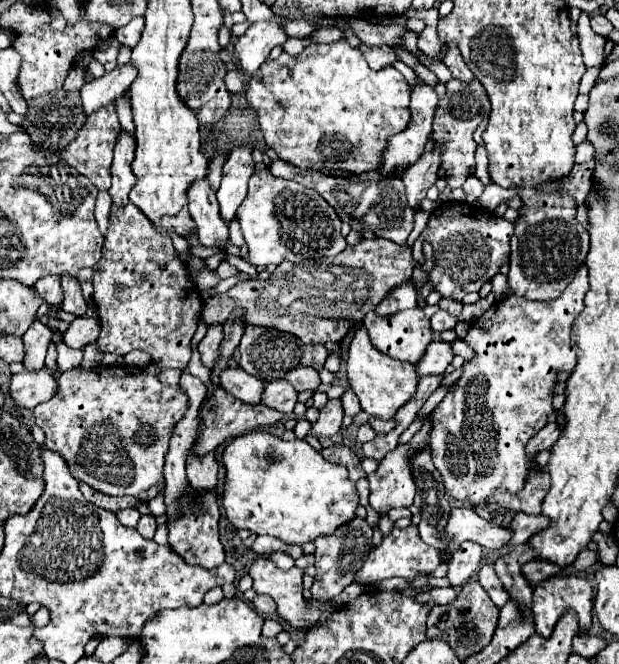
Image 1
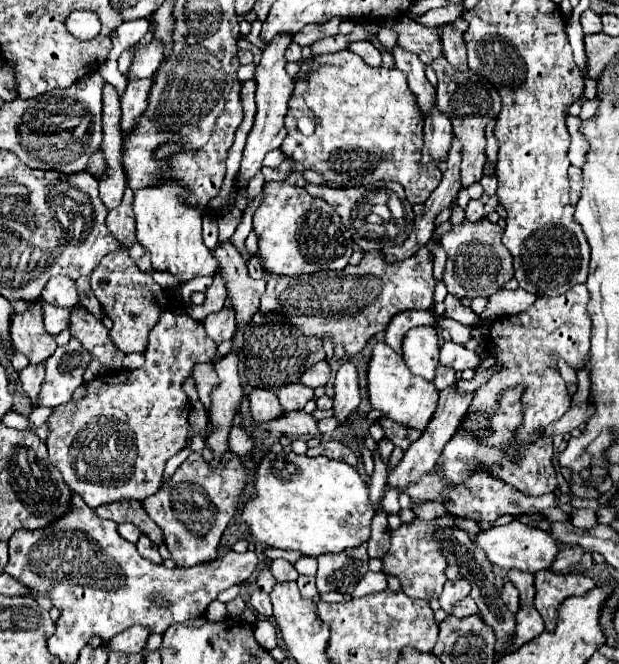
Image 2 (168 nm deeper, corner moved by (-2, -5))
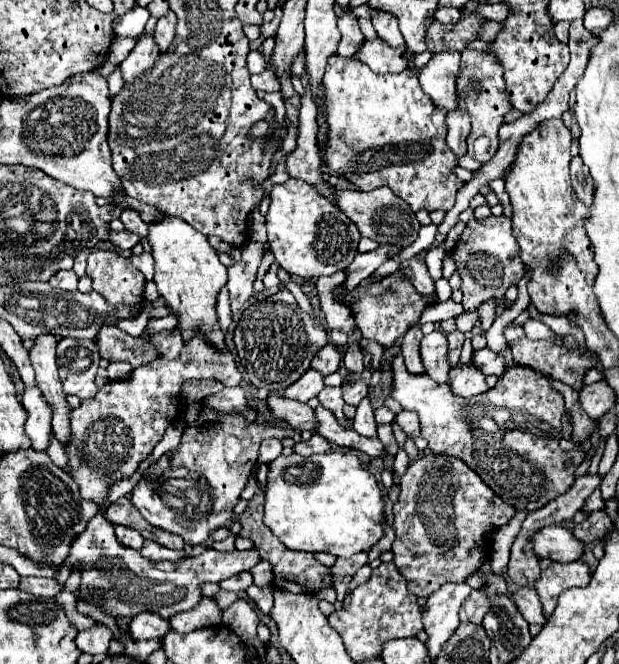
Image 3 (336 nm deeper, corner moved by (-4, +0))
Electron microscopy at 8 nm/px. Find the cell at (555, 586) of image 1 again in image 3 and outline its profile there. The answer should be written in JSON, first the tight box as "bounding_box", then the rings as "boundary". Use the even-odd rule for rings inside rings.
{"bounding_box":[536,561,590,619],"boundary":[[[540,561],[542,575],[536,581],[536,591],[540,597],[540,603],[544,607],[544,617],[548,619],[554,609],[558,595],[568,587],[586,587],[590,583],[590,569],[582,561],[570,561],[570,563],[554,563],[554,561]]]}

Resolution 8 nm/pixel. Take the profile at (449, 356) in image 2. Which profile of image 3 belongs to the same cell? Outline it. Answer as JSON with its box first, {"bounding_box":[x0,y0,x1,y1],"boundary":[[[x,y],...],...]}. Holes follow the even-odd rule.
{"bounding_box":[472,347,506,377],"boundary":[[[488,347],[480,349],[480,351],[474,351],[472,361],[474,361],[474,365],[478,365],[478,369],[482,369],[484,375],[496,375],[498,377],[498,375],[504,373],[504,367],[506,367],[504,357],[490,351]]]}

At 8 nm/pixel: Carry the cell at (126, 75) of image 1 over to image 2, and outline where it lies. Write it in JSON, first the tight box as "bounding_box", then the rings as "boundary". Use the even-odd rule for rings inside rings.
{"bounding_box":[128,38,164,78],"boundary":[[[156,38],[150,44],[142,46],[134,54],[134,64],[128,70],[130,78],[152,78],[164,60],[164,44]]]}

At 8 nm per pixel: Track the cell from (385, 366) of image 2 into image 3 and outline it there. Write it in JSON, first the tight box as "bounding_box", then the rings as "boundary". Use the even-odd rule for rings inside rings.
{"bounding_box":[390,355,586,509],"boundary":[[[400,355],[392,361],[392,391],[390,397],[402,405],[402,409],[416,411],[420,417],[422,437],[428,441],[428,449],[434,455],[446,455],[446,457],[458,457],[462,459],[470,469],[474,469],[482,481],[486,481],[506,503],[516,505],[518,509],[540,509],[548,501],[556,499],[558,495],[566,493],[570,485],[574,483],[574,471],[586,457],[582,451],[562,451],[558,447],[560,441],[560,415],[564,413],[564,399],[562,395],[548,383],[548,379],[522,365],[510,367],[504,377],[496,383],[496,387],[488,389],[488,393],[462,399],[450,391],[446,383],[432,381],[426,373],[414,375],[408,373],[404,367],[404,361]],[[502,431],[507,431],[502,440]],[[503,443],[503,445],[502,445]],[[572,459],[570,467],[564,467],[564,461]]]}

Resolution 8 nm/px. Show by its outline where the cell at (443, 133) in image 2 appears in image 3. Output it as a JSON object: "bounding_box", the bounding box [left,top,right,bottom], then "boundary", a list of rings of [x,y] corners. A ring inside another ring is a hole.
{"bounding_box":[418,51,460,113],"boundary":[[[444,51],[434,53],[434,57],[418,73],[420,85],[432,103],[446,113],[454,111],[456,105],[456,75],[460,69],[460,53]]]}

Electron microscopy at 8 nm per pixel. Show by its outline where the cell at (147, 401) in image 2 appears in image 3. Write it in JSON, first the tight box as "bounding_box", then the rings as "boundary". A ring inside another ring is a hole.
{"bounding_box":[66,329,242,507],"boundary":[[[164,329],[152,335],[150,341],[154,341],[154,349],[158,349],[158,357],[150,361],[150,365],[136,367],[132,375],[126,379],[108,381],[96,393],[96,397],[84,399],[78,409],[70,411],[70,441],[66,443],[70,475],[80,485],[80,495],[84,499],[94,501],[100,507],[106,503],[112,485],[126,477],[132,477],[140,461],[144,461],[152,453],[152,449],[160,443],[166,429],[172,425],[172,419],[178,419],[180,391],[186,381],[215,379],[222,385],[234,387],[242,380],[242,374],[236,367],[236,361],[230,349],[218,349],[216,345],[210,345],[210,339],[202,331],[196,331],[196,335],[190,341],[184,341],[180,329],[170,329],[170,331]]]}

